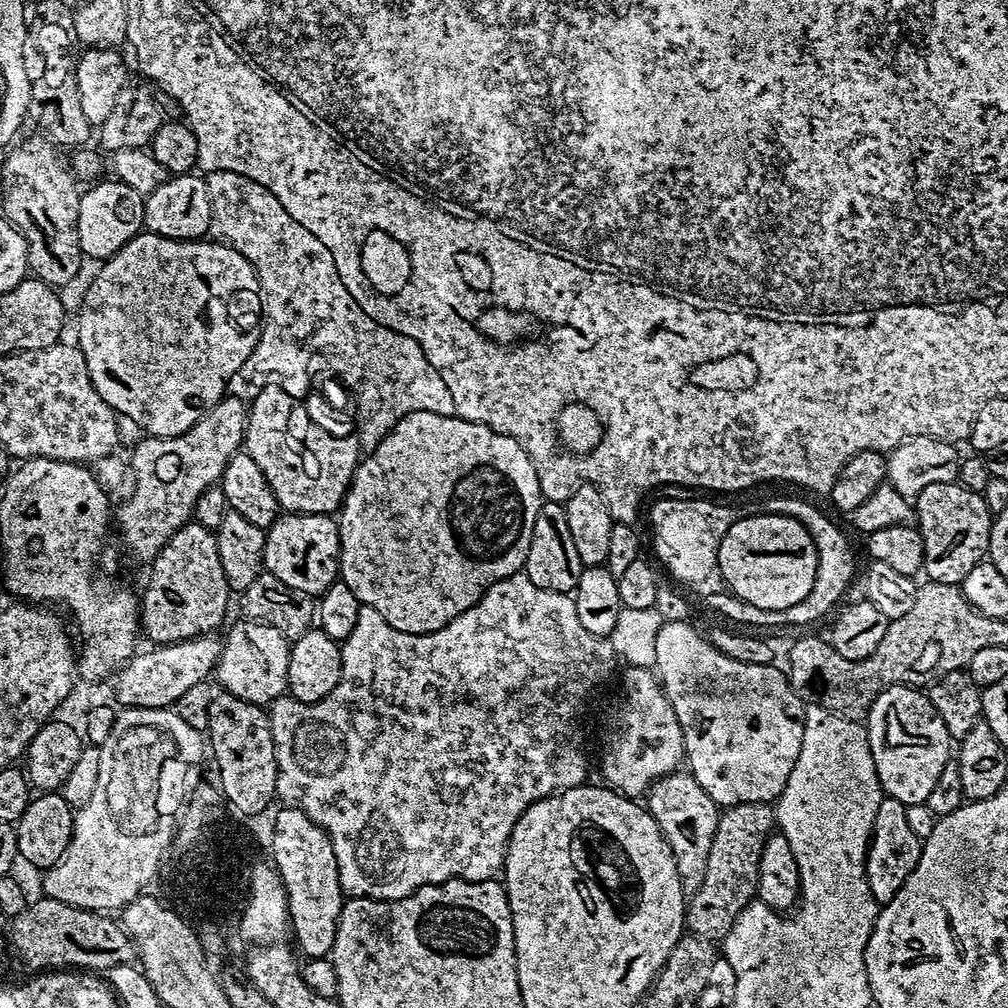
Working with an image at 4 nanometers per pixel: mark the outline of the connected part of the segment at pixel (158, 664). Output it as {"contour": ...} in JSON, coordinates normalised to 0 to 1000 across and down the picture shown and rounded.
{"contour":[[[213,630],[195,631],[192,635],[183,635],[179,639],[161,639],[148,642],[148,647],[136,646],[135,650],[114,668],[115,683],[119,686],[120,699],[129,702],[171,702],[188,681],[196,677],[207,674],[214,666],[214,659],[218,655],[218,645],[220,642],[217,634],[213,635]]]}

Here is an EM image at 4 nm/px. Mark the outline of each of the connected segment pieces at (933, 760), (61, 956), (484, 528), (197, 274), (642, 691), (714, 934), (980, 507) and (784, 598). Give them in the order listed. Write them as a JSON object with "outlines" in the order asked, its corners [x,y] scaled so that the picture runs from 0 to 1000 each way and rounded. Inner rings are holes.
{"outlines":[[[[888,679],[885,683],[878,683],[877,687],[871,688],[871,692],[865,697],[865,703],[862,704],[859,711],[859,721],[861,723],[861,735],[863,736],[863,748],[867,748],[867,764],[871,768],[871,776],[878,790],[887,792],[899,800],[918,797],[923,792],[923,784],[927,784],[928,778],[931,777],[935,764],[946,750],[946,735],[943,728],[938,724],[938,716],[935,716],[935,712],[931,712],[931,704],[927,704],[927,700],[921,695],[920,689],[912,682],[899,679]]],[[[47,891],[33,892],[22,907],[11,910],[10,937],[20,952],[32,962],[106,962],[118,956],[130,956],[137,941],[118,912],[74,901],[65,895]]],[[[412,409],[399,415],[383,435],[371,447],[364,449],[353,461],[349,472],[349,481],[341,491],[341,498],[335,505],[337,522],[337,565],[336,574],[340,575],[355,592],[362,603],[375,605],[391,625],[399,625],[407,629],[423,629],[431,625],[438,625],[450,613],[457,611],[466,601],[470,601],[480,591],[480,584],[490,577],[503,575],[511,567],[517,566],[522,558],[522,550],[526,546],[526,530],[530,530],[530,514],[534,514],[534,506],[538,499],[534,470],[522,446],[509,433],[500,433],[484,425],[481,421],[471,421],[465,417],[457,417],[455,413],[439,413],[426,409]]],[[[143,228],[139,233],[133,235],[129,240],[125,240],[125,244],[121,244],[121,248],[117,248],[110,254],[108,258],[102,259],[98,263],[99,266],[95,270],[95,275],[87,282],[87,287],[83,290],[83,299],[79,302],[79,314],[75,317],[75,334],[74,340],[77,342],[80,351],[85,355],[85,363],[89,367],[89,375],[93,379],[93,383],[97,387],[97,391],[101,391],[101,395],[110,405],[117,410],[124,418],[132,417],[139,425],[144,425],[142,428],[148,433],[179,433],[185,427],[188,427],[193,421],[209,407],[217,397],[221,397],[224,390],[227,388],[226,380],[234,373],[234,368],[245,359],[255,348],[254,340],[257,342],[260,337],[260,291],[258,289],[258,277],[254,274],[253,265],[240,252],[236,252],[236,248],[226,246],[223,242],[216,242],[207,240],[205,237],[199,236],[197,238],[170,238],[169,236],[161,236],[157,232]]],[[[646,663],[618,664],[615,675],[615,691],[603,702],[603,711],[599,714],[599,743],[595,746],[595,766],[599,769],[598,777],[615,786],[618,790],[635,792],[642,787],[655,770],[674,763],[680,757],[679,733],[677,720],[669,708],[669,700],[665,700],[663,689]]],[[[736,796],[721,799],[715,805],[708,823],[708,835],[704,835],[700,871],[696,871],[696,879],[692,879],[692,883],[681,893],[679,919],[686,928],[707,935],[717,934],[732,907],[736,907],[741,897],[751,892],[752,855],[756,851],[756,839],[760,839],[762,830],[767,828],[770,816],[766,798]]],[[[927,478],[927,482],[916,484],[907,494],[907,520],[915,530],[915,546],[917,547],[916,570],[919,569],[918,572],[927,577],[951,581],[958,573],[958,569],[962,569],[962,565],[966,565],[966,562],[970,562],[970,558],[980,551],[985,511],[973,489],[958,486],[951,478],[943,480]]],[[[742,512],[732,514],[720,526],[716,534],[716,542],[712,546],[714,568],[718,574],[721,586],[731,591],[731,596],[737,597],[744,603],[755,603],[761,607],[775,607],[784,601],[792,601],[800,589],[808,581],[810,572],[810,543],[796,518],[783,512]]]]}

